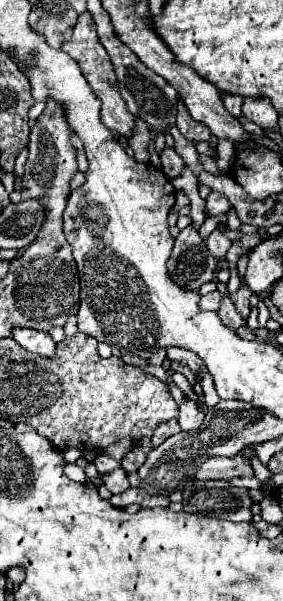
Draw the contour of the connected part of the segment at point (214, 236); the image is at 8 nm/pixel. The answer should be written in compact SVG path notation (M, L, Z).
M213 231L213 233L209 235L209 239L207 239L207 249L209 249L209 253L211 253L219 263L223 263L227 251L231 249L231 241L229 241L227 235L223 235L221 231Z

